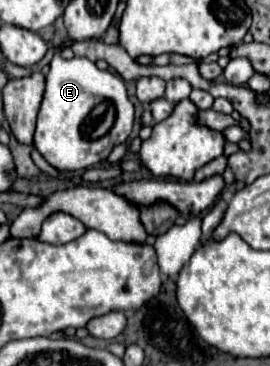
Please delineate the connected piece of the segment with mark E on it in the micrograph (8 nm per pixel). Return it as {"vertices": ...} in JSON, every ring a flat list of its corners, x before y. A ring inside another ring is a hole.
{"vertices":[[70,43,55,47,34,134,34,148,62,172,86,170,106,160,114,146,128,140,134,126,134,106,128,100,124,80,118,74,100,70,88,58,74,56,72,60,64,60,61,51]]}

